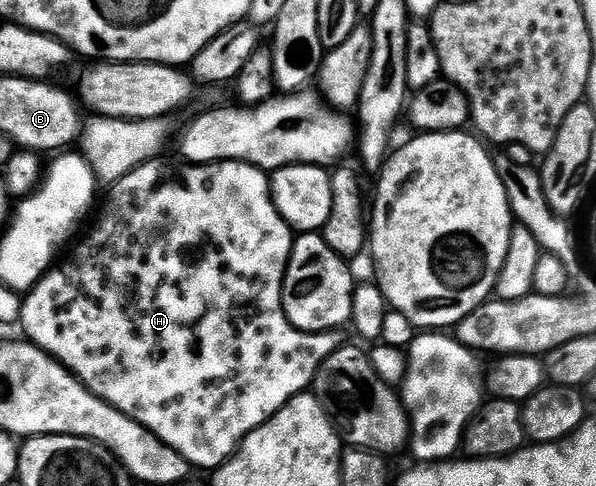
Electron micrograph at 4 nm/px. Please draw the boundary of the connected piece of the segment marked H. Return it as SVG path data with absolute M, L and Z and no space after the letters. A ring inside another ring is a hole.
M148 161L142 163L140 167L134 167L125 177L121 177L118 183L110 184L107 195L107 204L103 207L103 212L99 215L99 220L95 223L95 228L87 235L87 240L80 245L75 251L75 259L68 261L64 267L56 266L47 272L36 287L32 287L26 292L23 299L23 318L21 320L21 328L28 340L35 346L47 352L47 354L59 360L88 391L91 391L97 398L103 399L111 407L115 407L122 415L127 415L131 419L136 419L141 426L149 429L161 441L165 441L165 445L169 445L177 453L181 453L181 457L185 457L192 468L211 467L210 469L218 469L239 450L239 445L243 438L249 433L253 433L253 429L257 429L265 421L269 421L269 417L273 417L273 413L277 413L287 404L293 397L304 394L314 384L315 374L318 373L320 365L329 358L332 353L341 345L339 339L340 332L332 329L321 332L301 332L287 320L287 314L283 308L283 279L287 275L287 262L291 257L291 244L293 242L293 229L281 217L281 213L275 208L274 201L271 200L271 181L268 172L262 171L259 167L254 167L248 163L200 163L198 165L182 165L183 167L166 167L160 161Z

